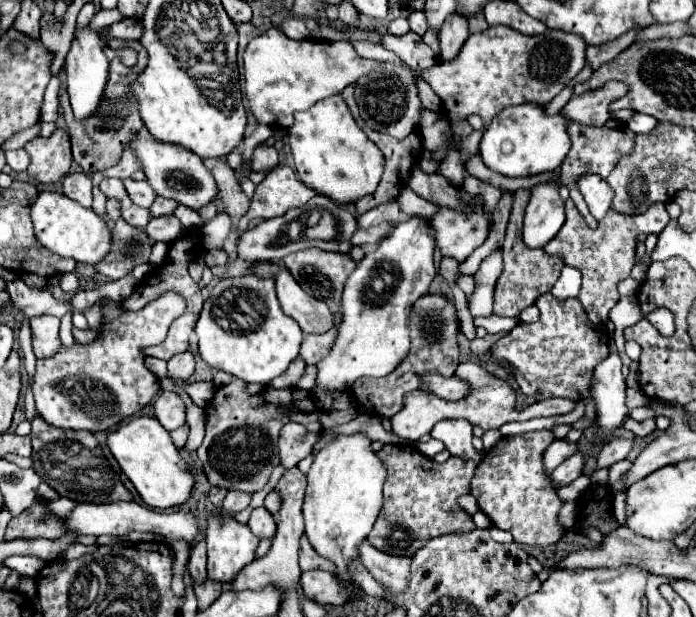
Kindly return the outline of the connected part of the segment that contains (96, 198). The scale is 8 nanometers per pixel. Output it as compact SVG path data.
M93 187L93 205L91 205L91 209L93 209L99 217L105 217L105 213L107 213L105 203L107 203L107 199L105 199L105 195L99 191L99 187Z

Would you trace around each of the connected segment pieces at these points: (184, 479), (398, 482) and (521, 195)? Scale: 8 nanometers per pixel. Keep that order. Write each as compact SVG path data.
M147 415L129 417L127 423L117 427L117 431L107 433L107 447L117 459L121 471L137 487L145 505L167 509L167 507L183 505L189 499L193 479L177 447L173 445L171 435L163 429L163 425L155 417L147 417Z
M385 445L377 451L377 457L387 469L387 479L383 487L383 507L369 533L367 541L389 555L411 557L417 551L417 543L425 543L433 537L451 531L471 531L475 529L471 515L459 507L459 497L471 491L471 479L475 473L475 463L463 461L459 457L449 457L445 463L435 463L421 455L415 447Z
M517 189L513 193L513 209L511 209L511 217L509 217L509 225L507 225L507 235L505 235L505 243L503 243L503 273L495 285L495 305L493 305L493 313L501 315L501 317L519 317L519 313L533 305L537 301L539 295L549 293L551 287L555 285L555 281L559 279L563 261L555 259L551 255L547 255L545 251L535 251L529 249L523 239L521 239L521 225L523 225L523 211L525 205L531 197L531 189Z

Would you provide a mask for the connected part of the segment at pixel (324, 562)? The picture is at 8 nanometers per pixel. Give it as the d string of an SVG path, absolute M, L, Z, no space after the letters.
M305 535L301 537L301 555L299 555L299 561L301 561L301 571L323 569L323 571L333 573L333 569L335 569L335 567L331 567L329 559L323 559L321 555L317 555L317 551L313 551L313 547L309 545L309 539Z

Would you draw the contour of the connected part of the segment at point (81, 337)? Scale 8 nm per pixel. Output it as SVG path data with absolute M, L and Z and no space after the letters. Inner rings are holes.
M73 327L72 333L73 337L75 337L75 341L81 343L81 345L89 345L89 343L97 341L97 331L93 331L93 329L85 329L85 331L81 331L81 329Z

